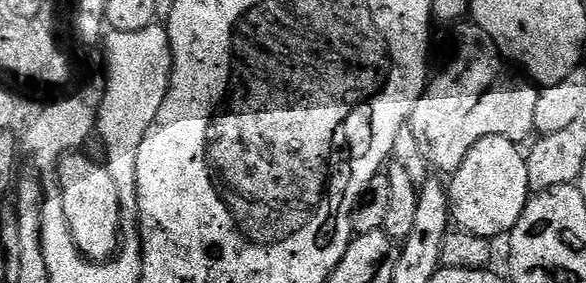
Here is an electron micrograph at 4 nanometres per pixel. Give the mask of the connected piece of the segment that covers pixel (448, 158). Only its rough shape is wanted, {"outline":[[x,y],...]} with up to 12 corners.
{"outline":[[473,23],[408,133],[445,175],[480,139],[529,142],[539,90]]}

